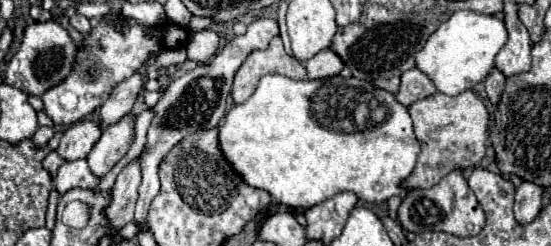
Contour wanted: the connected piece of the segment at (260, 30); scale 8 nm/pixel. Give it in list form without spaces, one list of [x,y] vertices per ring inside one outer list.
[[[270,18],[254,20],[248,26],[248,32],[244,36],[234,36],[230,42],[226,42],[224,48],[210,62],[196,66],[192,72],[186,72],[184,76],[176,78],[170,86],[166,86],[166,90],[162,92],[164,94],[162,100],[154,106],[156,118],[152,120],[152,124],[148,128],[148,142],[142,152],[142,186],[140,186],[140,198],[136,202],[136,212],[134,212],[134,220],[140,226],[140,230],[148,230],[146,214],[148,214],[152,198],[160,190],[158,166],[164,160],[164,156],[182,138],[186,138],[198,130],[210,130],[210,128],[218,126],[218,122],[226,114],[226,100],[230,96],[232,78],[234,78],[236,70],[242,66],[242,62],[248,58],[250,52],[264,50],[274,36],[278,36],[278,22],[274,22]]]

